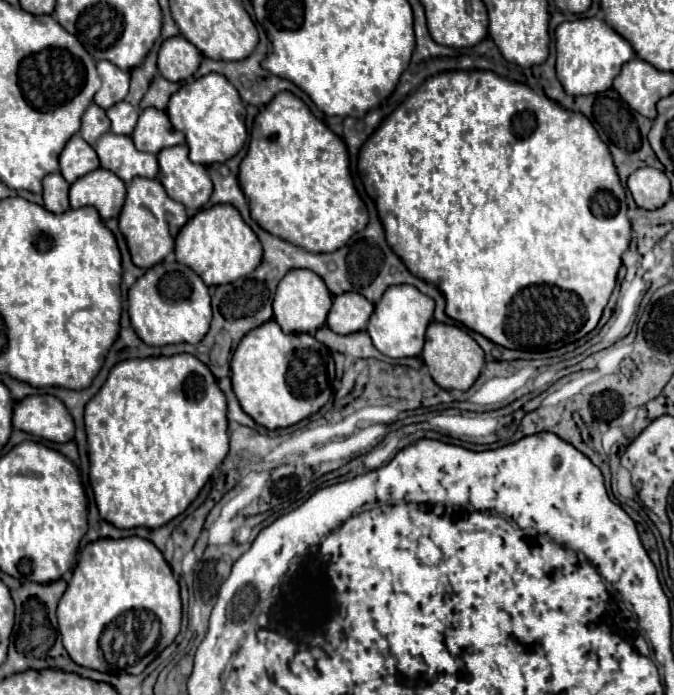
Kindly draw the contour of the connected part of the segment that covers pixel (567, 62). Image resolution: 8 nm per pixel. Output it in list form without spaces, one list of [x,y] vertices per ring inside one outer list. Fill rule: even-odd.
[[[596,17],[560,23],[556,27],[556,53],[556,73],[568,95],[592,95],[610,89],[622,65],[634,57],[632,45]]]

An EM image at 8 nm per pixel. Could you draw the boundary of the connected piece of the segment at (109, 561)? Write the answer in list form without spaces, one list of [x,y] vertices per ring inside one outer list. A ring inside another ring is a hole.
[[[140,537],[98,539],[78,553],[72,579],[58,603],[58,629],[68,655],[86,669],[110,675],[138,675],[180,631],[182,603],[178,581],[154,543]]]

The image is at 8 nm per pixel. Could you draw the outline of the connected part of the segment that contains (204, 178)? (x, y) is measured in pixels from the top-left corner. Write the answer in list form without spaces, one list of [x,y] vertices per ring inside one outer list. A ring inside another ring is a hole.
[[[186,145],[166,147],[158,153],[158,179],[166,193],[180,201],[186,209],[198,211],[212,193],[212,181],[204,165],[196,165],[188,157]]]

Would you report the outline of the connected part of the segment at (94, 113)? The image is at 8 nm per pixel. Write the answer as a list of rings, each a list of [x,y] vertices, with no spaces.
[[[90,105],[86,109],[86,113],[82,115],[82,125],[80,125],[80,137],[88,143],[88,145],[94,145],[94,141],[102,135],[102,133],[108,133],[110,131],[110,121],[106,117],[106,111],[100,109],[98,105]]]

